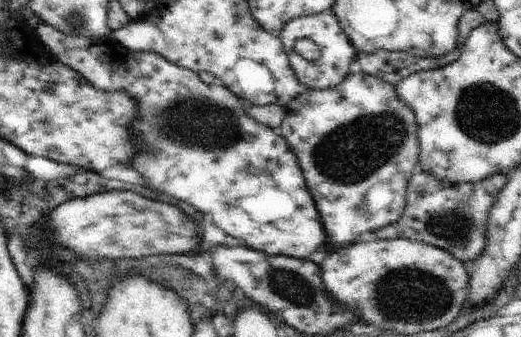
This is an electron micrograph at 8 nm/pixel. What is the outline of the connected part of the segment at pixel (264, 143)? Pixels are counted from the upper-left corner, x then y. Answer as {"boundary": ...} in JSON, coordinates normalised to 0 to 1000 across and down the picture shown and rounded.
{"boundary":[[[86,68],[73,74],[69,98],[84,136],[113,184],[157,220],[182,261],[196,270],[240,270],[263,294],[271,326],[267,326],[267,350],[259,356],[259,398],[263,398],[263,415],[278,421],[278,439],[282,439],[282,445],[274,445],[274,451],[263,457],[263,469],[259,469],[259,481],[255,481],[255,499],[259,499],[263,510],[271,510],[278,528],[286,528],[286,546],[282,546],[286,558],[305,564],[309,576],[324,576],[324,582],[332,582],[332,588],[340,588],[340,593],[363,599],[367,611],[374,611],[374,617],[390,635],[405,635],[415,671],[424,677],[434,694],[440,694],[440,700],[447,700],[455,706],[455,712],[466,712],[480,739],[505,745],[518,757],[543,757],[585,772],[593,772],[601,748],[626,748],[628,754],[635,754],[637,745],[630,742],[630,700],[626,697],[618,647],[614,644],[597,573],[589,564],[589,552],[585,552],[585,534],[582,534],[582,516],[578,516],[578,504],[574,504],[576,493],[572,490],[570,466],[559,451],[553,421],[547,421],[541,404],[536,404],[526,386],[497,368],[470,332],[468,320],[482,309],[474,309],[464,291],[447,279],[420,243],[409,252],[397,252],[386,237],[380,217],[340,196],[296,154],[267,154],[242,145],[223,116],[213,113],[213,107],[179,116],[157,107],[146,110],[106,89],[102,77]]]}

